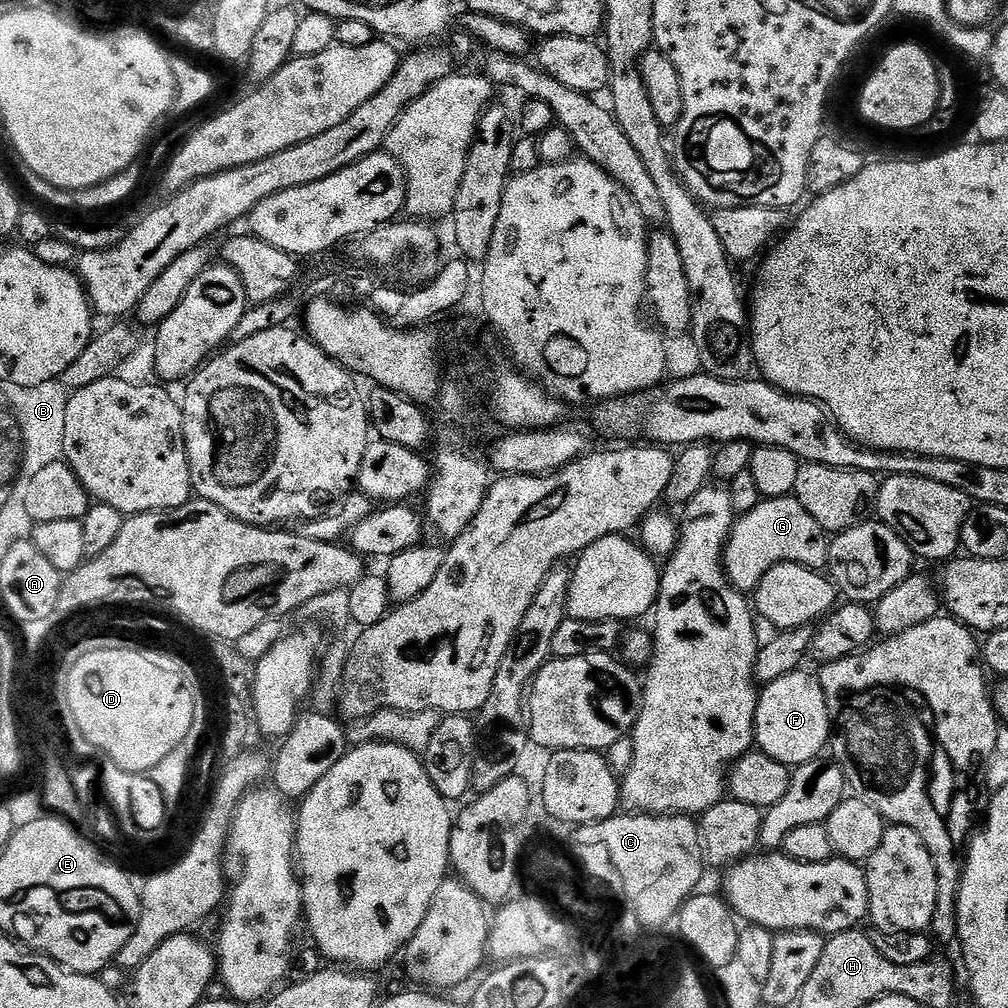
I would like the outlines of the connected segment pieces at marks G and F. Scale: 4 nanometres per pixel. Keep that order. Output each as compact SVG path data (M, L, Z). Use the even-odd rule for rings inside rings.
M795 495L761 499L760 504L743 513L733 523L724 546L722 561L732 587L742 593L755 593L763 576L779 564L805 564L807 568L823 569L828 563L829 537L824 529L806 514Z
M803 670L788 672L782 678L763 685L756 702L755 747L770 758L789 766L817 759L829 747L832 720L828 716L826 694L819 679Z

